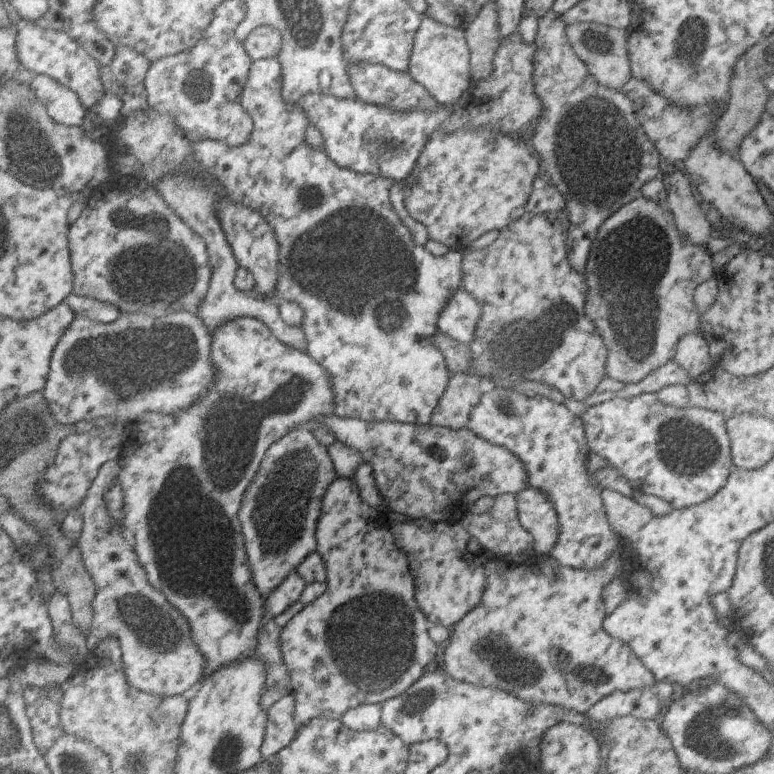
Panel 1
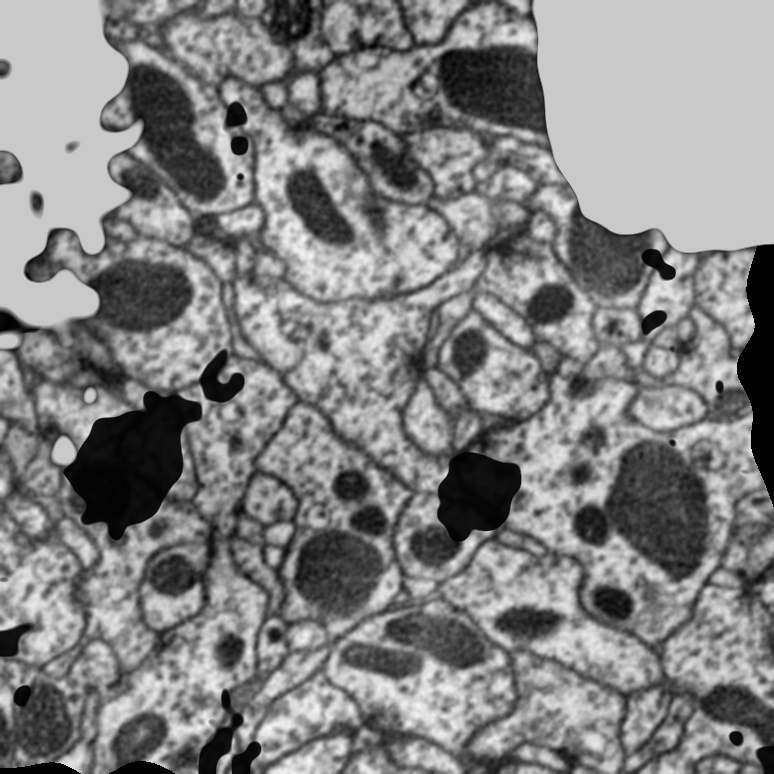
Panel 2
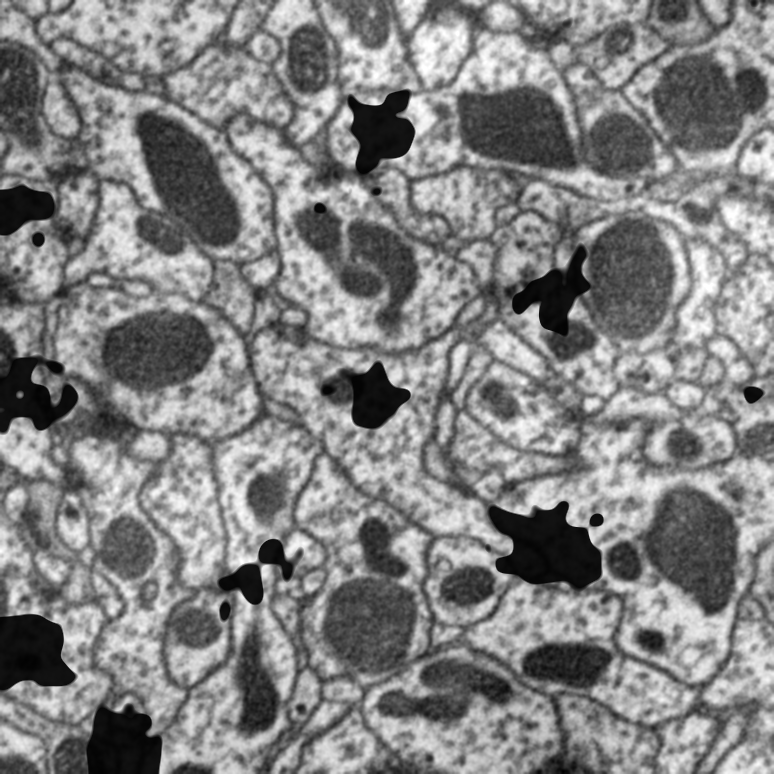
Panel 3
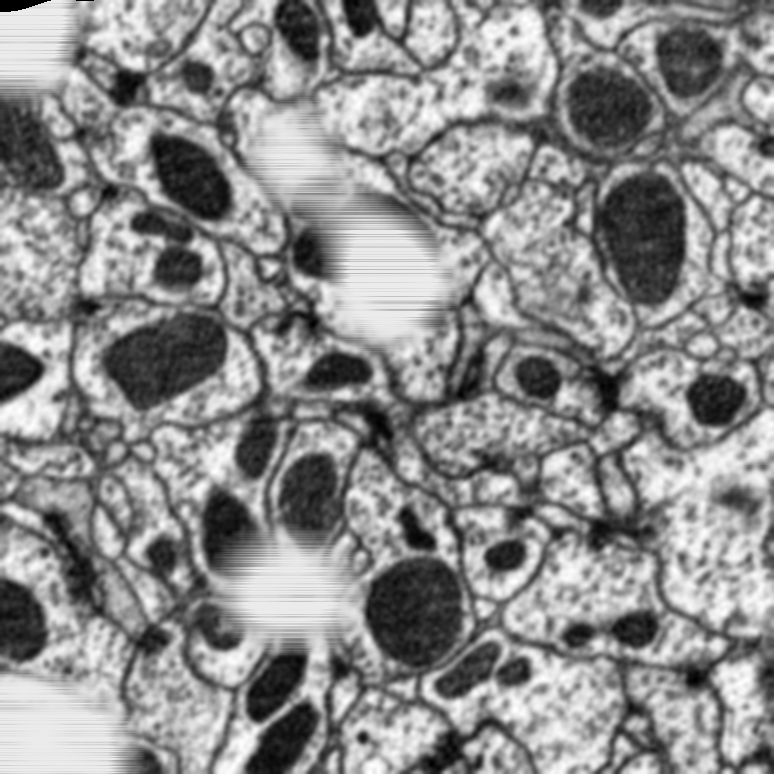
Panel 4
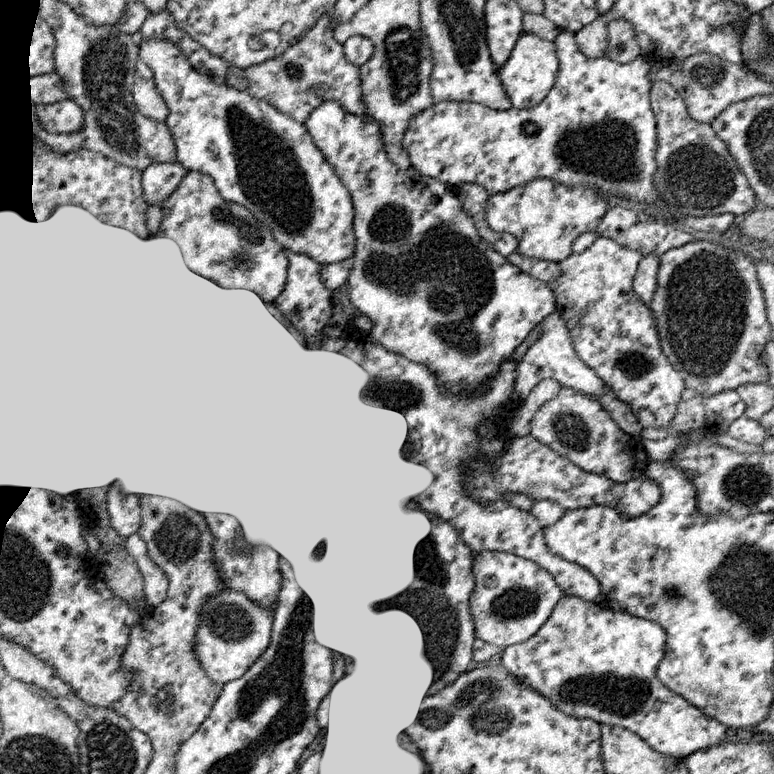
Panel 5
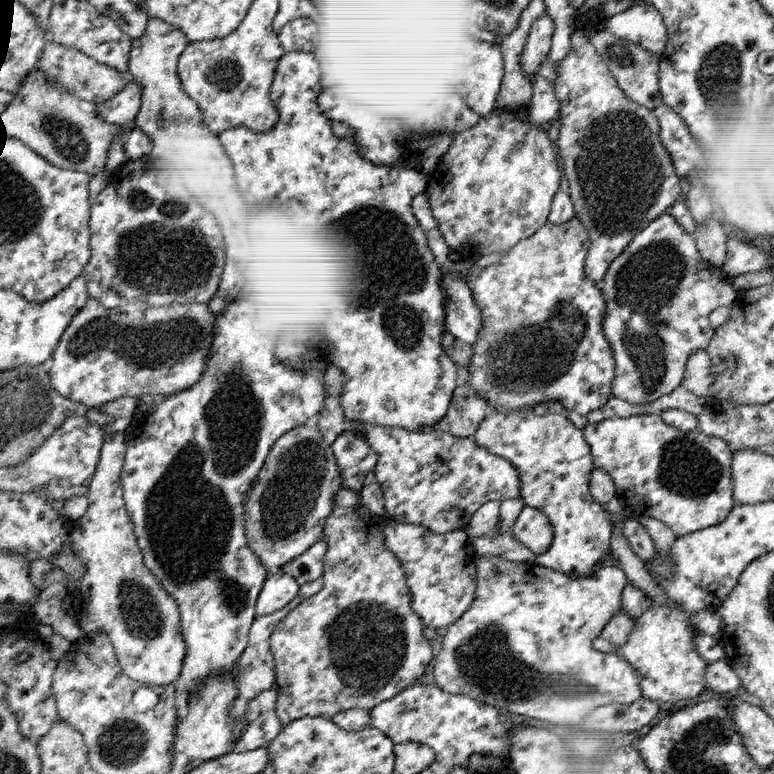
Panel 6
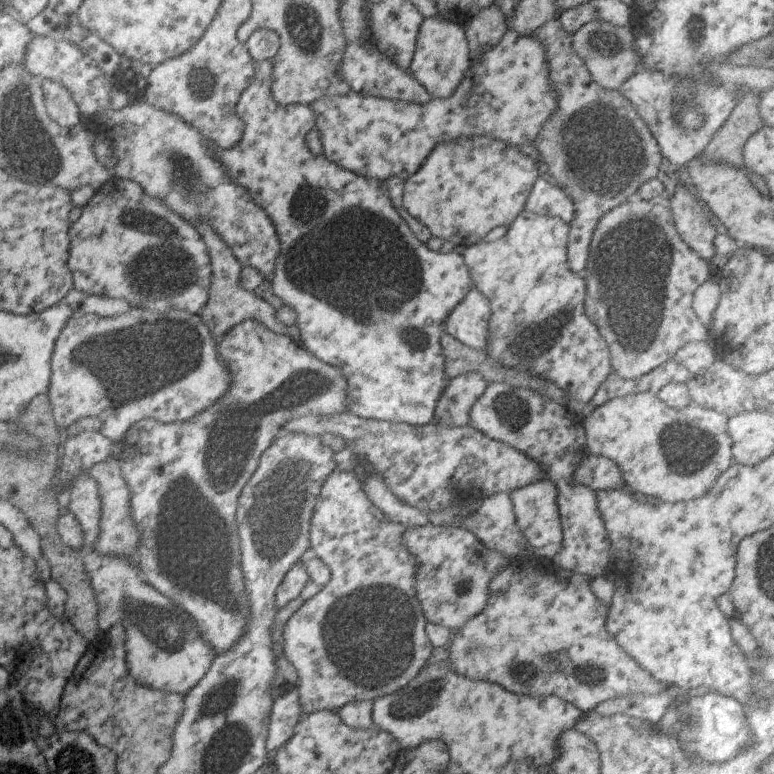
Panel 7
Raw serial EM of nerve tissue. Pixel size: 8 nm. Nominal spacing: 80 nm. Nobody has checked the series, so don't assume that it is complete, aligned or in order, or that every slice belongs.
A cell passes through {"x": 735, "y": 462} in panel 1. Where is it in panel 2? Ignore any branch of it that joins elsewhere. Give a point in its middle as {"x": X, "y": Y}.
{"x": 731, "y": 386}

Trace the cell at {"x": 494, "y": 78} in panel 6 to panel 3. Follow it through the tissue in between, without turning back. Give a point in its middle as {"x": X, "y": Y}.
{"x": 439, "y": 46}

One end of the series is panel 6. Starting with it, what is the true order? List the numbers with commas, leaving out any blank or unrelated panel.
6, 1, 7, 4, 5, 3, 2

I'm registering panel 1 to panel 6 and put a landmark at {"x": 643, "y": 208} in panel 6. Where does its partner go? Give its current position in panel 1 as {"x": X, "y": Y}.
{"x": 620, "y": 188}

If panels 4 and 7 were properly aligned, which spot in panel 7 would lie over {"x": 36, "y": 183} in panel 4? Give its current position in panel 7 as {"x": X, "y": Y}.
{"x": 32, "y": 170}

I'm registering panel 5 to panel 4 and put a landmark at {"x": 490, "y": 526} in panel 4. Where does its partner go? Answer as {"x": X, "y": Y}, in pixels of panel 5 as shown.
{"x": 502, "y": 571}

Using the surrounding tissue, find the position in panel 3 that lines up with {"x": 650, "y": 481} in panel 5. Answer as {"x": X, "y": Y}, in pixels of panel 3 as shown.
{"x": 592, "y": 452}

